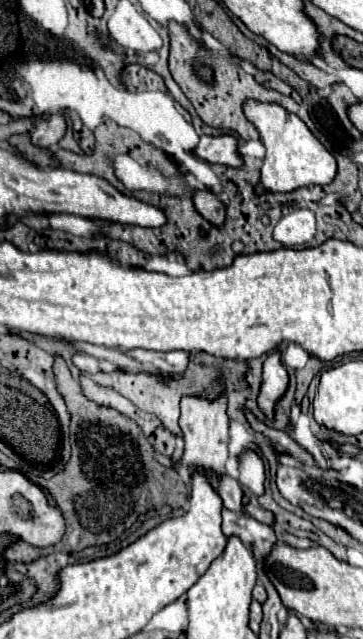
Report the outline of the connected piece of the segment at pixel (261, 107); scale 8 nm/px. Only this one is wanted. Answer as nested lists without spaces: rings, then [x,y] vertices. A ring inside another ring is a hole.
[[[247,100],[243,104],[247,120],[257,128],[267,154],[263,158],[259,188],[267,192],[293,192],[297,188],[325,186],[337,176],[337,162],[333,154],[313,136],[299,116],[287,112],[279,104],[267,104],[259,100]]]

